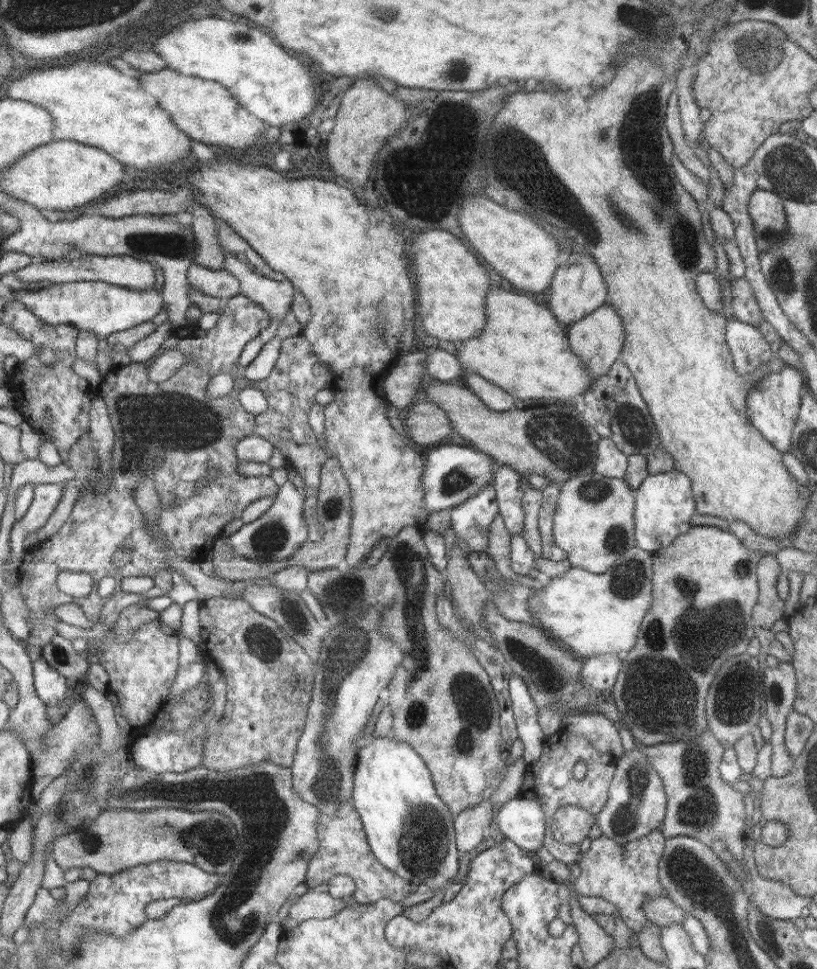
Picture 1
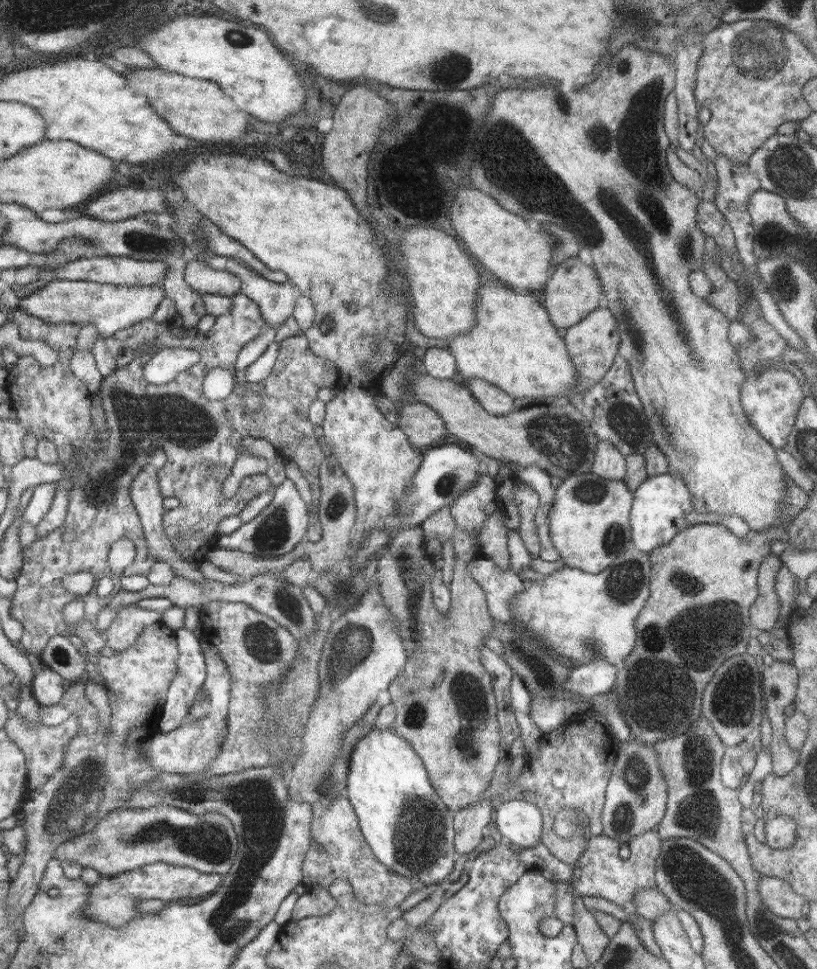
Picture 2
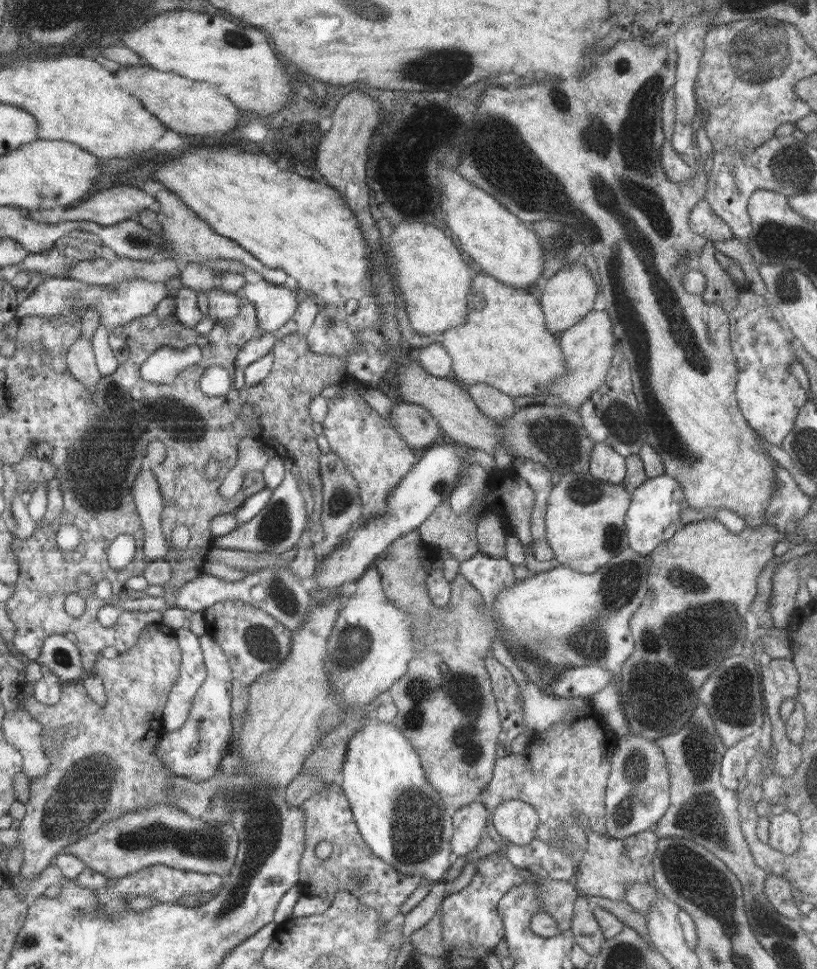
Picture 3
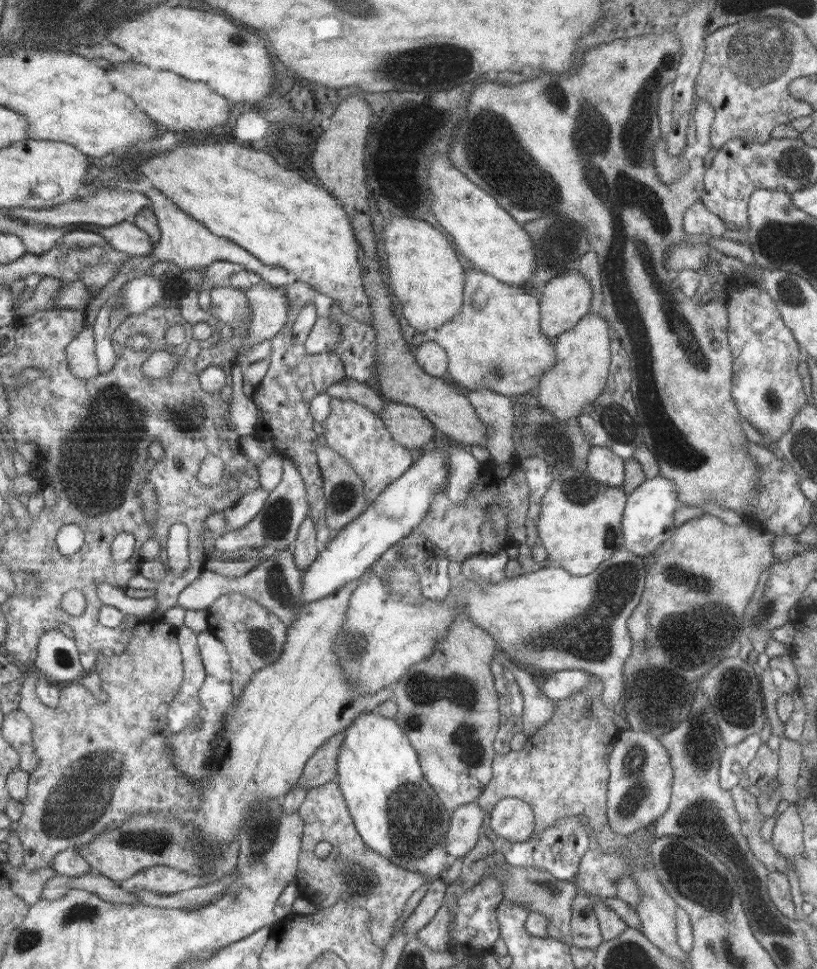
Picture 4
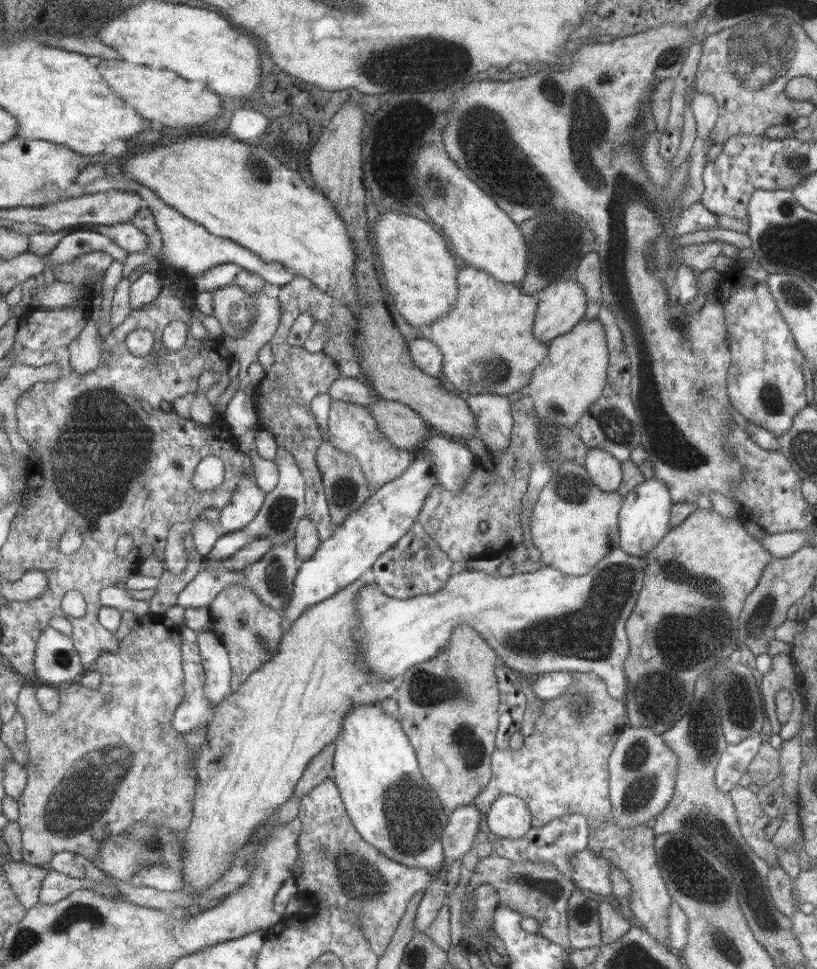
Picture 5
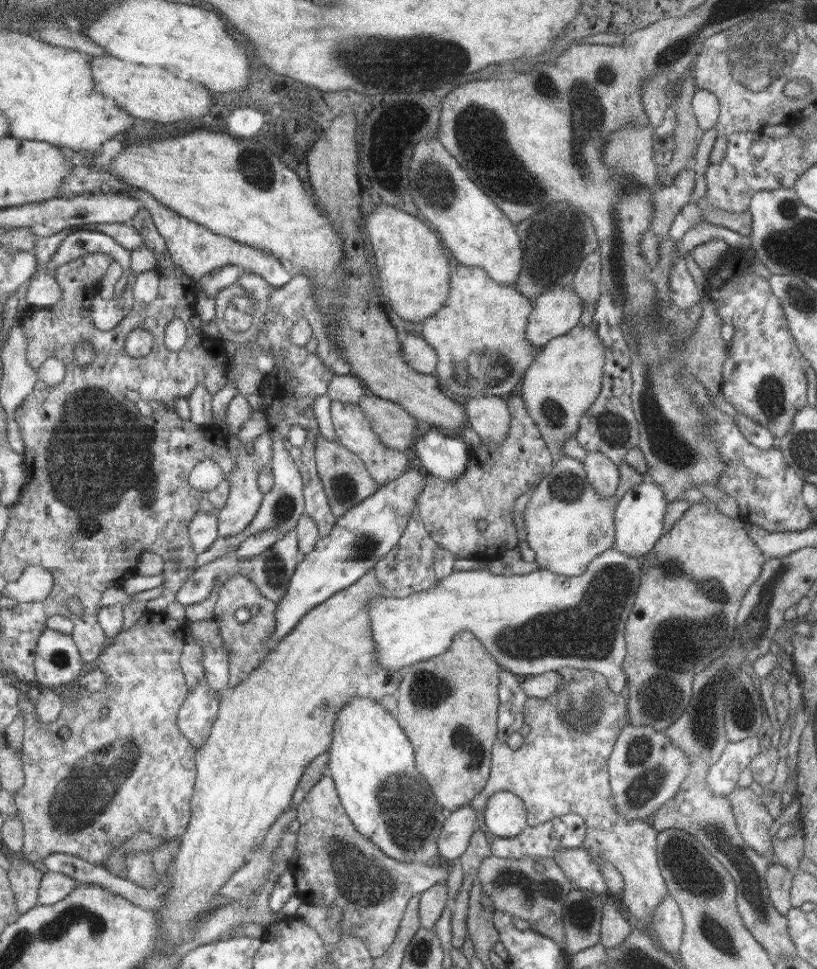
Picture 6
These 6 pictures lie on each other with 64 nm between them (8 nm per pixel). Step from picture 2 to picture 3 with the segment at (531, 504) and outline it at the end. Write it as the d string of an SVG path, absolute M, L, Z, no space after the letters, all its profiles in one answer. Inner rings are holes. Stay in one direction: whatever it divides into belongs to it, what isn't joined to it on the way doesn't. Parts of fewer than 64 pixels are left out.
M515 464L505 468L505 470L495 470L491 472L491 480L487 486L487 494L483 498L477 498L477 504L467 512L467 514L455 514L453 508L449 508L449 502L443 502L441 506L437 506L433 510L433 514L417 528L423 542L439 546L439 550L449 550L449 554L453 556L453 560L457 562L467 562L469 558L473 558L479 552L479 538L477 538L477 524L481 520L481 516L485 514L495 514L501 518L501 524L505 526L505 532L511 534L515 532L517 538L521 540L521 544L525 548L533 546L533 534L529 532L529 516L531 516L531 508L535 506L535 494L529 488L529 484L517 476L517 468Z

